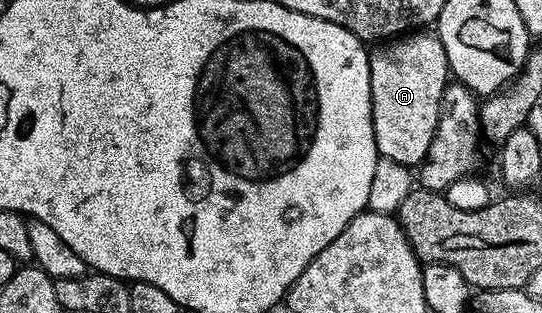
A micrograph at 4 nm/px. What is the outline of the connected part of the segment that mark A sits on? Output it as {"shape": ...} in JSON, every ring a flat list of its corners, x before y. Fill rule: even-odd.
{"shape":[[413,31,374,47,369,54,369,72,377,152,408,167,420,166,434,139,442,95,449,83,446,50,431,31]]}

